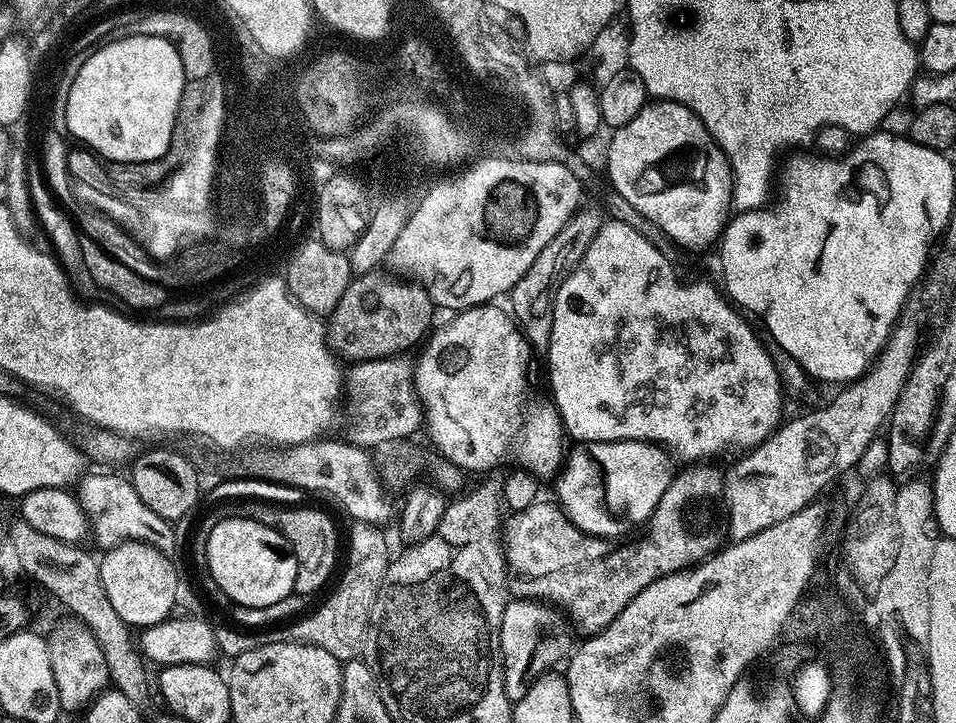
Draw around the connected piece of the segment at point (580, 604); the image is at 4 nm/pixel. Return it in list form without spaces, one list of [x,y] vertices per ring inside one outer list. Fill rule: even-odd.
[[[696,462],[681,472],[679,469],[647,520],[644,537],[613,552],[604,552],[603,539],[593,539],[574,526],[559,503],[540,498],[526,510],[511,513],[502,524],[502,549],[515,595],[555,606],[584,634],[610,626],[650,582],[707,560],[725,543],[722,505],[726,476],[710,463]]]

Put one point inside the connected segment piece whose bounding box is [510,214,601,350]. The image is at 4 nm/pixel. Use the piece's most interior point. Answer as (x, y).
(533, 296)

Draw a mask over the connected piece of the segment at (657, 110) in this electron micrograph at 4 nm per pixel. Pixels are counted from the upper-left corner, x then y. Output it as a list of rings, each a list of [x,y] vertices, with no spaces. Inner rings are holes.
[[[653,99],[642,110],[638,110],[637,116],[630,118],[626,126],[615,129],[609,136],[612,136],[608,140],[608,180],[612,183],[611,191],[626,198],[634,210],[661,227],[673,243],[685,250],[704,248],[707,244],[715,245],[719,241],[734,208],[732,167],[710,130],[685,104]]]

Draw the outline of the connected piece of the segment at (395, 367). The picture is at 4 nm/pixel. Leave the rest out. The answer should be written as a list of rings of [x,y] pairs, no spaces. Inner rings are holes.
[[[403,355],[393,356],[387,360],[367,360],[361,364],[352,364],[342,376],[342,408],[344,404],[344,433],[343,439],[356,448],[373,450],[379,444],[392,446],[397,442],[407,441],[422,428],[422,409],[416,397],[414,368],[411,363],[404,361]]]

